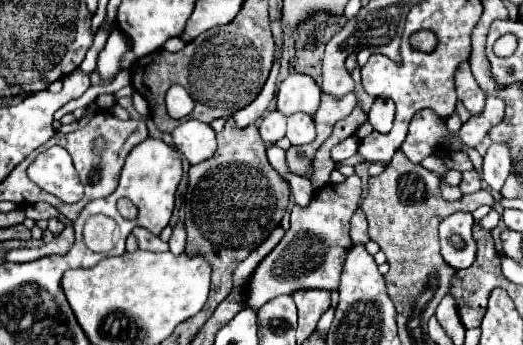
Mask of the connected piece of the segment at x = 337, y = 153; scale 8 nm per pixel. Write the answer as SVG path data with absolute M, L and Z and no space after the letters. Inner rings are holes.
M350 136L348 140L344 140L344 142L340 142L332 148L332 160L334 162L344 162L346 158L354 156L356 152L358 152L358 138Z

